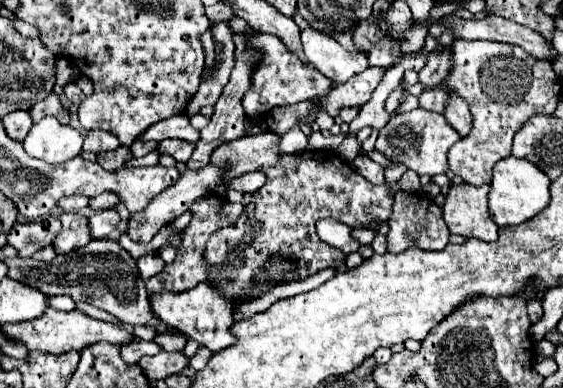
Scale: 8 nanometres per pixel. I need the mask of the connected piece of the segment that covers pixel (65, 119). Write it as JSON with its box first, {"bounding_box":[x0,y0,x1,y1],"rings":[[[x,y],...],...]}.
{"bounding_box":[29,92,69,124],"rings":[[[51,92],[45,100],[37,102],[29,112],[31,112],[33,122],[39,122],[43,116],[55,116],[59,122],[69,124],[69,112],[63,108],[59,94],[55,94],[55,92]]]}

